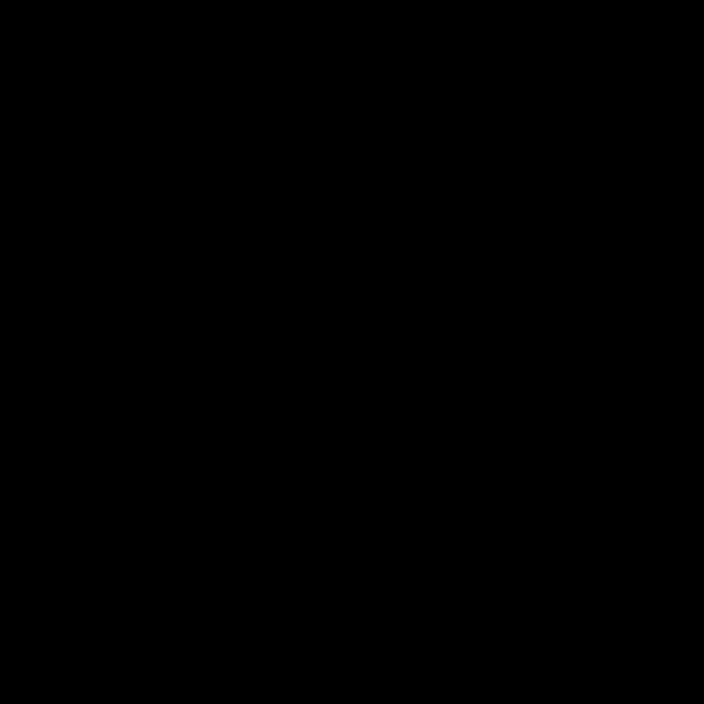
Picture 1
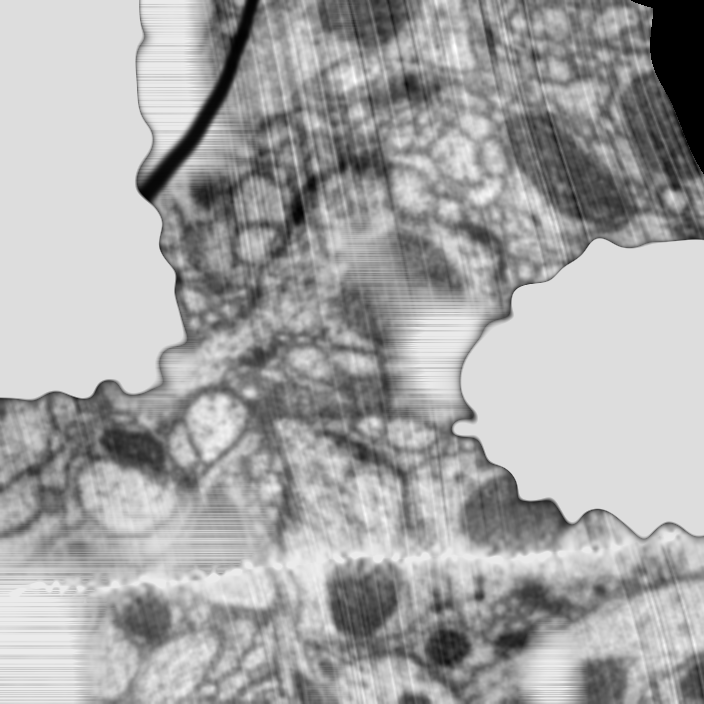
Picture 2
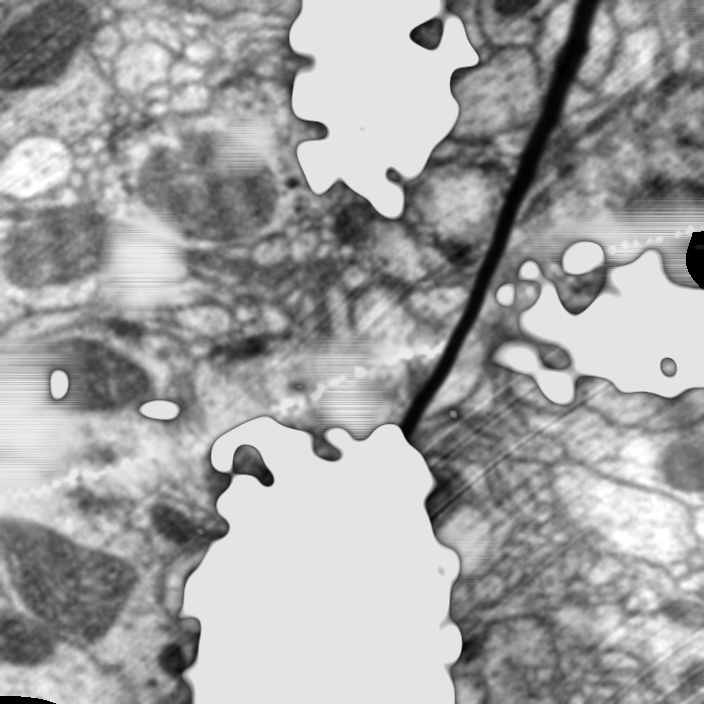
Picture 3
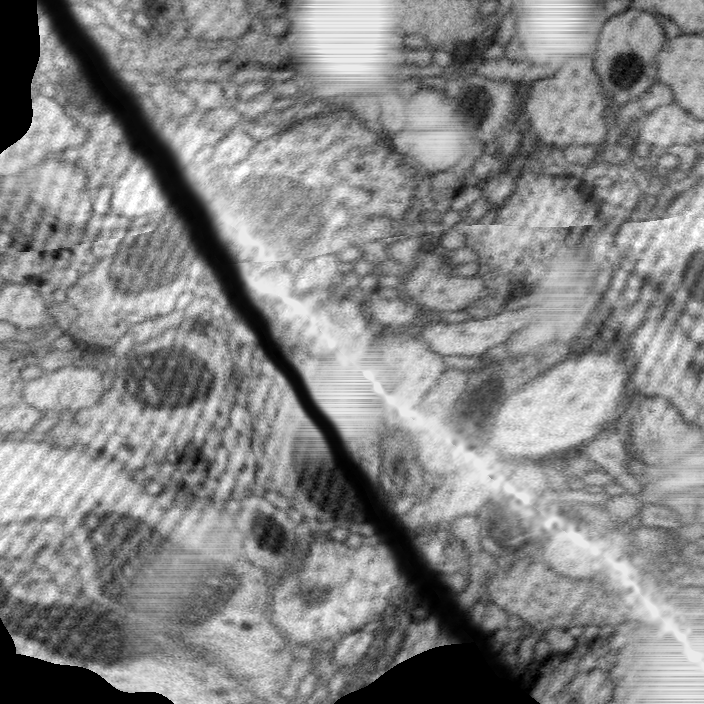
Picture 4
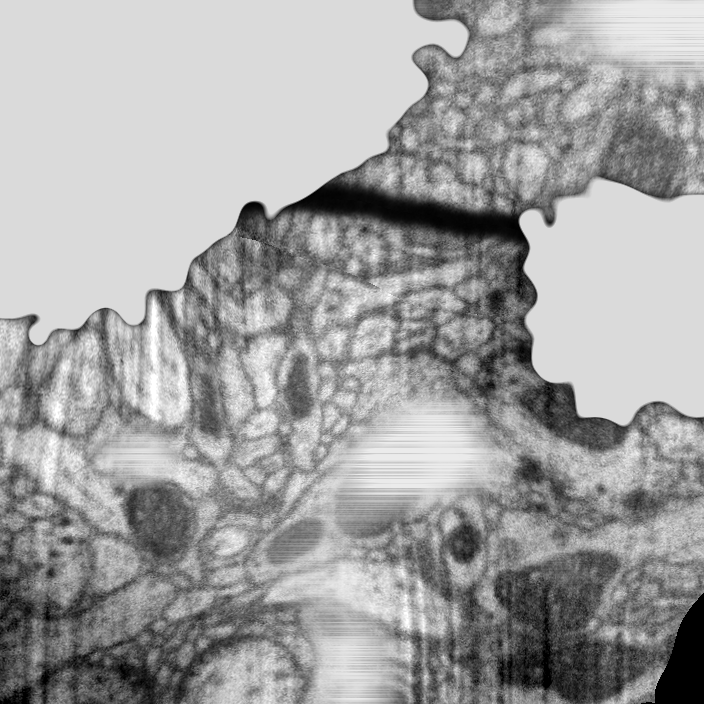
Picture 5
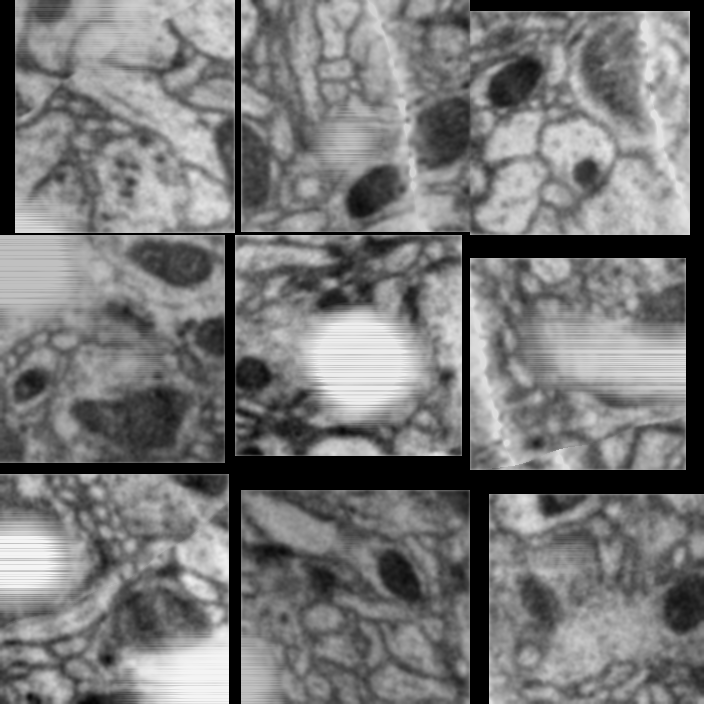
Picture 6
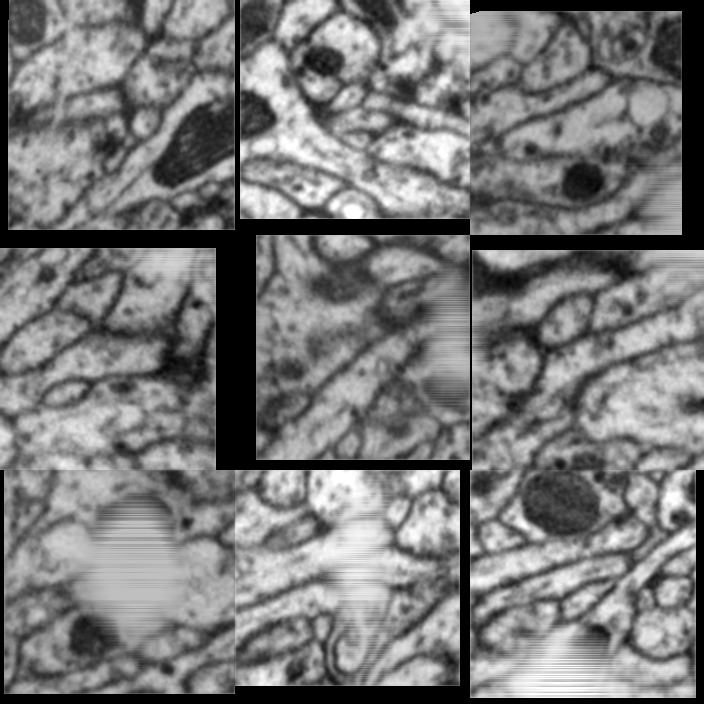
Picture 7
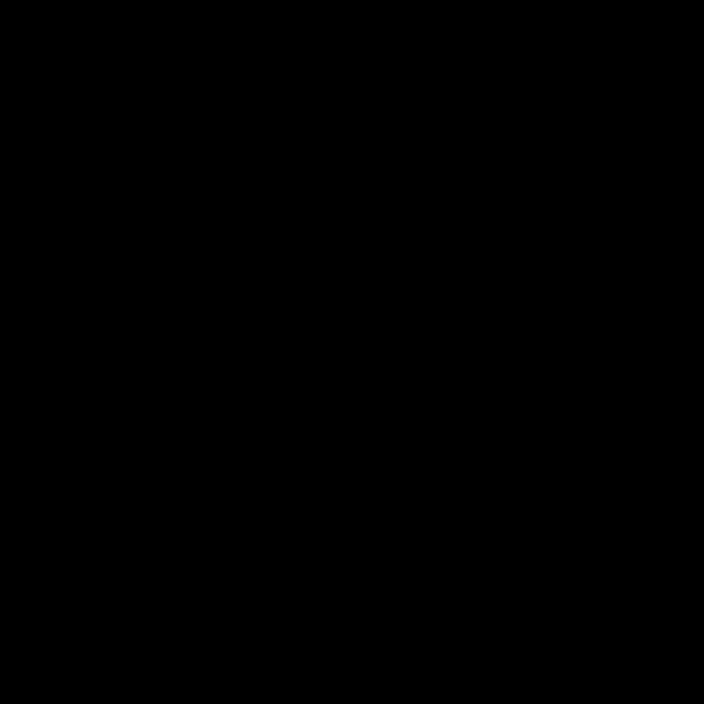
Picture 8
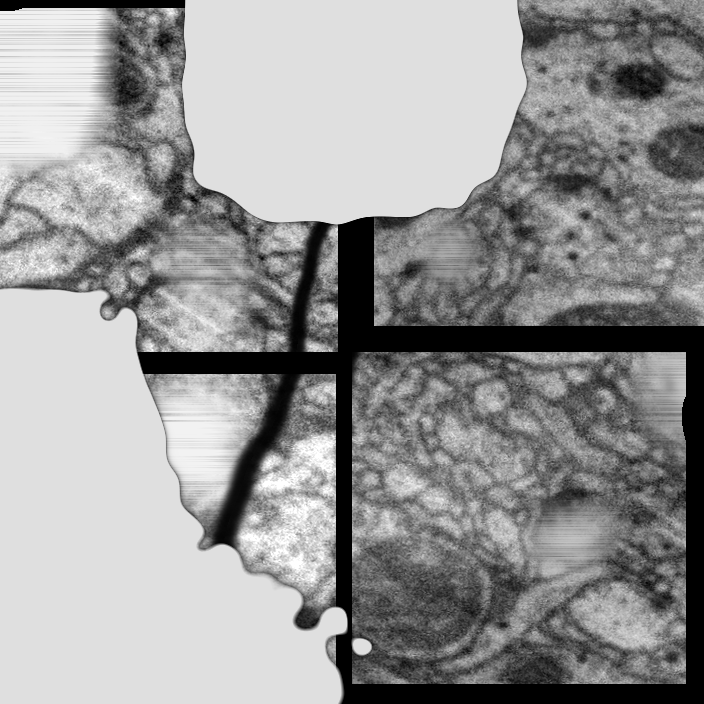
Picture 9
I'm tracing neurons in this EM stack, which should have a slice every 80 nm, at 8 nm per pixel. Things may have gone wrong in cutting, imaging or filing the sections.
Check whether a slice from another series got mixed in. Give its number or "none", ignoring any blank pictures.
7

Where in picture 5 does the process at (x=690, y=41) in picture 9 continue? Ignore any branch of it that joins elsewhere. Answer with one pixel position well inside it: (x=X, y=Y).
(x=676, y=438)

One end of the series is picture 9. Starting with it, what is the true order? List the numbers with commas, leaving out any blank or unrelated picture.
9, 6, 5, 4, 3, 2

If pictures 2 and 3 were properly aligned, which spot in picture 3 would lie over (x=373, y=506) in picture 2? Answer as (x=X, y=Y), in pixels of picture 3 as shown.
(x=238, y=397)

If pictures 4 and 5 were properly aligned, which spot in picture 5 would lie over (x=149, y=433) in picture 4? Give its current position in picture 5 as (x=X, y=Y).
(x=586, y=470)

